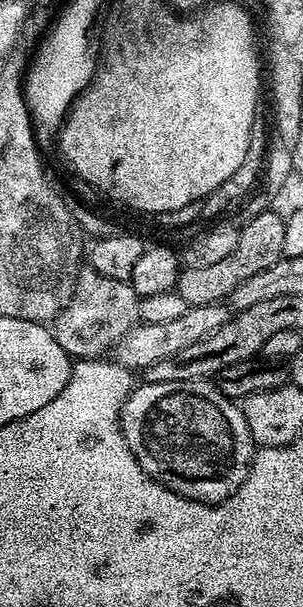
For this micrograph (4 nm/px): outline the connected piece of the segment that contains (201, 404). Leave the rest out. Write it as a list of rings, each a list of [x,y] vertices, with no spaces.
[[[209,380],[155,382],[154,384],[142,383],[140,386],[134,387],[121,407],[121,434],[122,438],[125,440],[126,447],[129,448],[137,465],[139,465],[152,480],[159,482],[167,490],[171,490],[175,496],[181,496],[185,500],[193,500],[196,504],[206,506],[221,504],[224,500],[229,500],[231,494],[235,494],[239,490],[239,486],[243,486],[243,482],[249,477],[249,468],[253,464],[253,457],[255,455],[255,445],[251,438],[251,430],[243,418],[240,407],[238,407],[234,401],[228,400]]]

